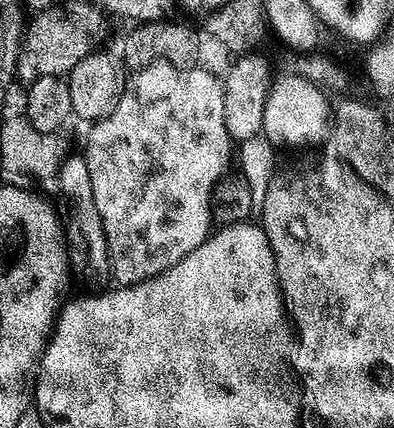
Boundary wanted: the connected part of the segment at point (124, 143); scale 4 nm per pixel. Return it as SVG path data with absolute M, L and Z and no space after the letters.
M151 63L146 65L140 71L133 71L127 76L124 92L118 97L118 105L114 105L114 109L106 117L95 120L91 124L92 127L88 131L88 140L84 143L82 154L86 161L86 169L90 169L90 185L94 189L94 205L98 205L98 217L102 217L102 229L106 233L106 249L110 253L110 269L112 270L112 278L121 287L129 287L135 283L149 279L150 277L162 273L166 269L170 269L178 261L182 261L182 257L186 257L186 253L190 253L194 249L198 249L198 245L202 245L202 241L206 241L210 234L212 223L212 207L214 208L214 200L212 198L212 190L215 189L217 183L224 178L226 172L229 170L228 162L232 163L234 159L234 141L228 136L226 129L226 121L224 117L224 85L219 78L215 79L208 71L203 71L203 66L197 65L194 67L175 67L169 63Z

